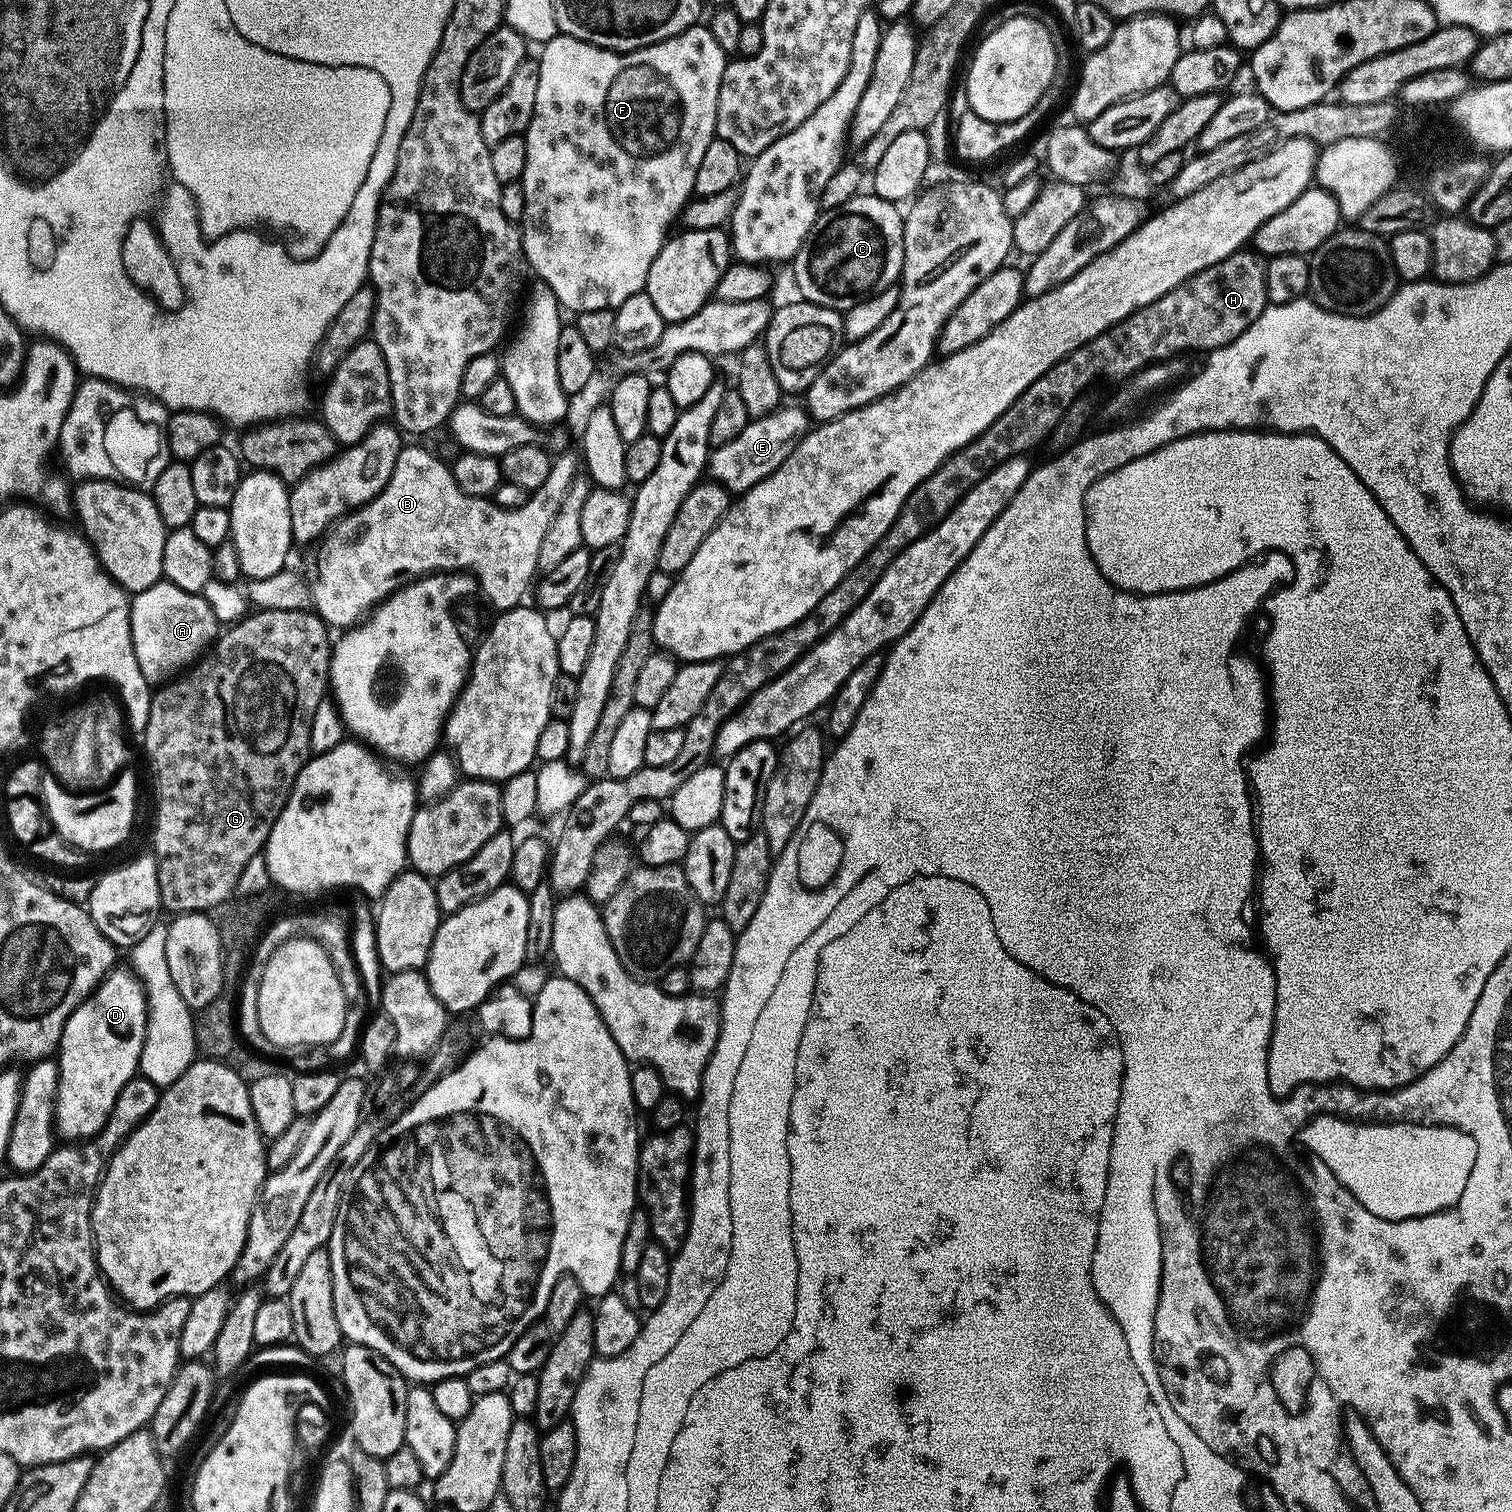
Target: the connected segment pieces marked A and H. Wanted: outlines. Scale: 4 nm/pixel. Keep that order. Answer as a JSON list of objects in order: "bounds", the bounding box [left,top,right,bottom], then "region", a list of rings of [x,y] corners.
[{"bounds":[130,582,218,686],"region":[[[159,582],[135,593],[130,603],[134,658],[138,658],[138,666],[150,686],[163,686],[181,675],[201,659],[209,645],[217,639],[218,621],[203,595],[187,592],[167,582]]]},{"bounds":[546,250,1269,893],"region":[[[1241,250],[1230,254],[1222,262],[1206,266],[1201,272],[1195,272],[1189,280],[1184,280],[1178,287],[1171,288],[1166,294],[1162,294],[1162,298],[1158,298],[1152,304],[1142,306],[1137,312],[1132,312],[1125,320],[1121,320],[1120,323],[1115,324],[1108,331],[1098,334],[1090,342],[1074,349],[1070,355],[1063,356],[1053,368],[1046,370],[1046,374],[1042,374],[1042,378],[1035,380],[981,436],[975,436],[965,448],[959,448],[953,456],[946,457],[936,467],[936,471],[926,477],[912,491],[910,498],[904,503],[903,512],[897,516],[890,526],[890,530],[886,530],[886,534],[882,539],[864,555],[864,559],[856,563],[845,574],[842,582],[838,582],[838,586],[834,586],[834,590],[830,590],[820,599],[818,606],[814,606],[814,610],[810,610],[808,616],[803,616],[796,624],[783,628],[781,632],[763,636],[759,642],[749,646],[743,654],[731,657],[724,664],[722,678],[718,680],[718,686],[714,686],[714,690],[710,690],[710,698],[706,698],[706,706],[702,706],[702,710],[698,710],[698,714],[694,714],[694,718],[684,729],[682,751],[667,766],[639,768],[634,770],[634,774],[630,774],[630,778],[608,776],[603,780],[591,781],[585,787],[581,796],[563,813],[564,825],[560,828],[560,837],[557,838],[556,845],[553,843],[550,848],[546,882],[551,886],[553,893],[579,893],[587,885],[590,866],[594,866],[594,854],[598,854],[598,846],[602,846],[609,840],[615,833],[612,831],[620,823],[623,825],[627,821],[628,811],[630,806],[634,806],[634,802],[642,802],[646,798],[654,798],[661,802],[667,801],[674,794],[674,790],[678,790],[678,786],[682,786],[682,782],[686,782],[686,778],[690,778],[690,774],[698,774],[698,770],[702,770],[708,765],[714,756],[715,736],[723,723],[739,711],[756,691],[767,686],[772,680],[779,678],[792,664],[798,662],[807,654],[816,643],[830,635],[846,616],[866,598],[871,588],[878,582],[879,576],[890,566],[892,560],[904,548],[910,546],[928,529],[932,528],[933,525],[939,523],[955,507],[957,500],[964,493],[971,490],[986,473],[991,471],[992,468],[996,468],[1000,463],[1006,462],[1012,456],[1031,453],[1031,448],[1036,448],[1039,444],[1043,445],[1047,441],[1048,435],[1054,430],[1054,426],[1058,426],[1064,411],[1072,405],[1072,401],[1077,400],[1079,396],[1085,395],[1091,389],[1088,387],[1099,376],[1113,376],[1116,382],[1124,382],[1148,364],[1167,361],[1172,357],[1183,357],[1185,354],[1189,354],[1188,352],[1194,351],[1195,348],[1201,354],[1213,352],[1216,348],[1234,342],[1234,338],[1241,336],[1263,314],[1267,307],[1269,307],[1269,303],[1266,298],[1265,257],[1255,250]]]}]

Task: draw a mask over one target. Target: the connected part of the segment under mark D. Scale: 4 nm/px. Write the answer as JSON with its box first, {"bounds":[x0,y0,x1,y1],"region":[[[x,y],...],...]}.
{"bounds":[54,966,148,1142],"region":[[[117,966],[104,977],[104,981],[93,990],[70,1014],[60,1035],[58,1063],[58,1094],[56,1095],[56,1122],[54,1131],[64,1142],[88,1142],[100,1135],[102,1126],[118,1102],[118,1094],[126,1082],[137,1075],[140,1055],[148,1029],[148,1000],[144,997],[144,985],[128,966]]]}

